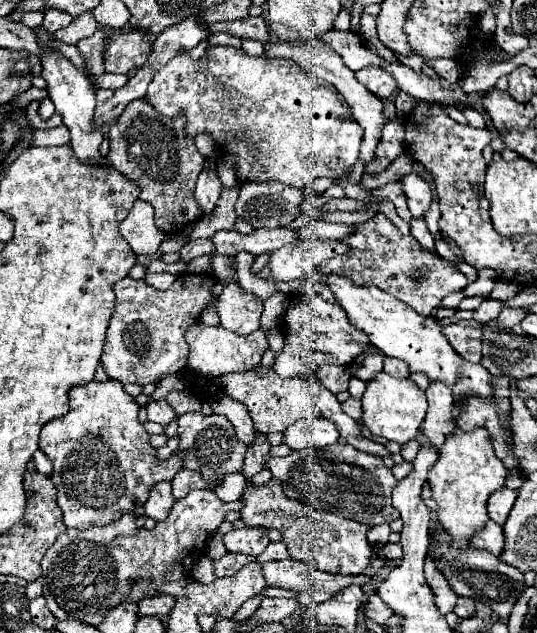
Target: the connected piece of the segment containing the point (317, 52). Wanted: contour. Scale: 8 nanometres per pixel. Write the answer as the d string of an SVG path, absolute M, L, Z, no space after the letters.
M281 41L281 43L271 43L271 45L265 45L265 57L269 59L289 59L293 63L297 63L301 69L305 69L309 75L313 77L319 77L327 83L331 83L341 95L343 99L349 103L349 107L353 109L353 115L355 119L359 121L359 125L363 127L365 135L363 135L363 141L361 141L361 161L363 163L369 163L375 155L375 149L377 149L377 143L381 141L381 129L383 125L387 123L385 115L383 115L383 103L381 99L375 99L375 95L371 95L371 91L367 91L357 79L355 79L355 73L347 67L343 67L343 61L331 51L325 47L323 41L297 41L295 45L291 41Z

